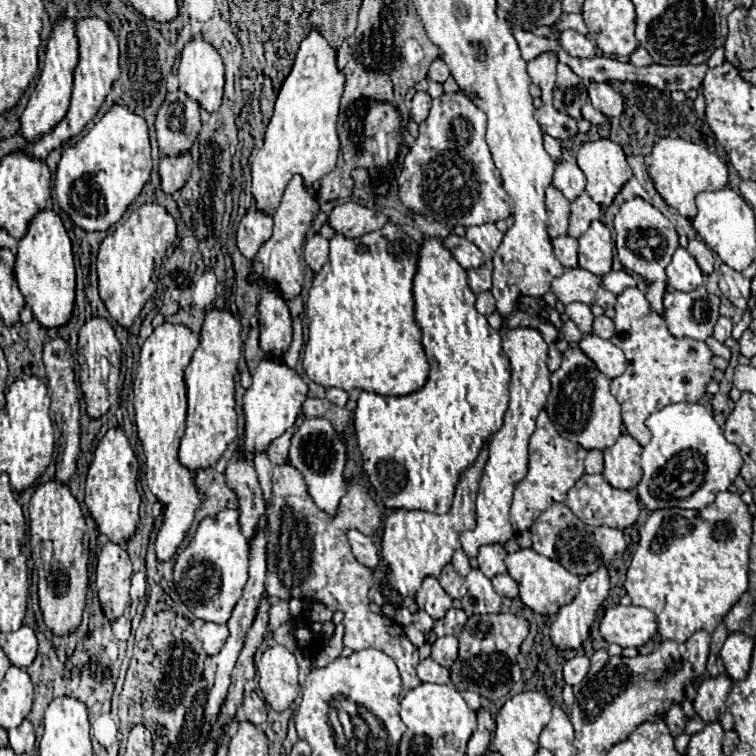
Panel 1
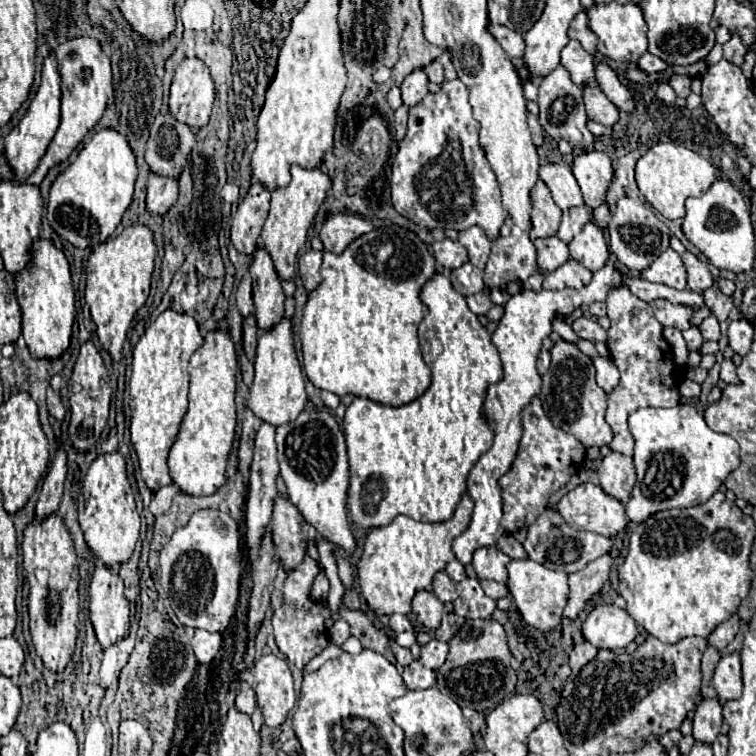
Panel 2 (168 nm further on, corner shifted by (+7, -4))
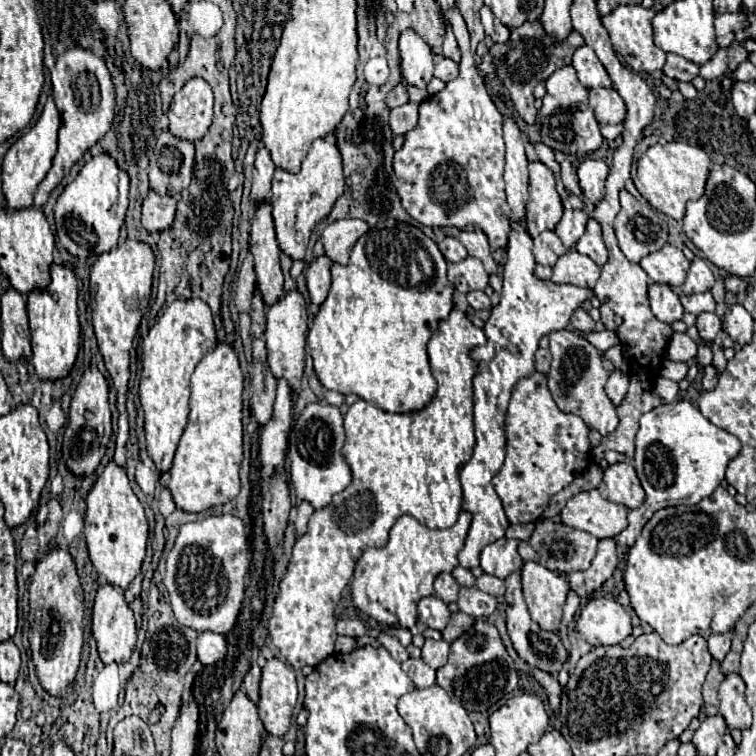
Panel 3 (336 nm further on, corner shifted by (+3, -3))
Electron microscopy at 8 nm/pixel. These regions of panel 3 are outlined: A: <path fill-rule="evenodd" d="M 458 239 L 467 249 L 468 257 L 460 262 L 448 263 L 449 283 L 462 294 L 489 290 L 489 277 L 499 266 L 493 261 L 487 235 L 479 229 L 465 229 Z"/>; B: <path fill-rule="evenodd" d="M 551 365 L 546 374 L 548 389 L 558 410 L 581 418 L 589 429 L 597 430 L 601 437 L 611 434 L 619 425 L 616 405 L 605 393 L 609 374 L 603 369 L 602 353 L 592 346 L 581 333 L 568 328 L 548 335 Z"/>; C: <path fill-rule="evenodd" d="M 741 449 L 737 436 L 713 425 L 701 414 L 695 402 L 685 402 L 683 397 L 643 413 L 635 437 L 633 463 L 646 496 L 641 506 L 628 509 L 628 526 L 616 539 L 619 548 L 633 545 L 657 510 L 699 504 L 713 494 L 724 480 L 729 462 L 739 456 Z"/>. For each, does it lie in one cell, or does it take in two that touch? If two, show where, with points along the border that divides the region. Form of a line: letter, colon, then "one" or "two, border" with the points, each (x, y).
A: two, border (468, 257), (476, 257), (490, 274)
B: one
C: one

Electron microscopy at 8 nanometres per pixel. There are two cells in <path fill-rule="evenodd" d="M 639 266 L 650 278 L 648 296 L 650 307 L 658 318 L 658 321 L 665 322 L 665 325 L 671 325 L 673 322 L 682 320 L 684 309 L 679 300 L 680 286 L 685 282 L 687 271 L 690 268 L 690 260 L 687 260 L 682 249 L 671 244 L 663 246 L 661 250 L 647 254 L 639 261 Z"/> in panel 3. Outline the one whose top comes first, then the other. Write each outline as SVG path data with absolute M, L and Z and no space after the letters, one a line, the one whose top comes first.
M668 243L661 250L641 258L639 266L648 274L652 283L666 284L679 290L685 282L690 260L687 260L682 249Z
M650 283L648 296L650 307L658 321L671 325L682 320L684 309L679 300L679 290L666 284Z

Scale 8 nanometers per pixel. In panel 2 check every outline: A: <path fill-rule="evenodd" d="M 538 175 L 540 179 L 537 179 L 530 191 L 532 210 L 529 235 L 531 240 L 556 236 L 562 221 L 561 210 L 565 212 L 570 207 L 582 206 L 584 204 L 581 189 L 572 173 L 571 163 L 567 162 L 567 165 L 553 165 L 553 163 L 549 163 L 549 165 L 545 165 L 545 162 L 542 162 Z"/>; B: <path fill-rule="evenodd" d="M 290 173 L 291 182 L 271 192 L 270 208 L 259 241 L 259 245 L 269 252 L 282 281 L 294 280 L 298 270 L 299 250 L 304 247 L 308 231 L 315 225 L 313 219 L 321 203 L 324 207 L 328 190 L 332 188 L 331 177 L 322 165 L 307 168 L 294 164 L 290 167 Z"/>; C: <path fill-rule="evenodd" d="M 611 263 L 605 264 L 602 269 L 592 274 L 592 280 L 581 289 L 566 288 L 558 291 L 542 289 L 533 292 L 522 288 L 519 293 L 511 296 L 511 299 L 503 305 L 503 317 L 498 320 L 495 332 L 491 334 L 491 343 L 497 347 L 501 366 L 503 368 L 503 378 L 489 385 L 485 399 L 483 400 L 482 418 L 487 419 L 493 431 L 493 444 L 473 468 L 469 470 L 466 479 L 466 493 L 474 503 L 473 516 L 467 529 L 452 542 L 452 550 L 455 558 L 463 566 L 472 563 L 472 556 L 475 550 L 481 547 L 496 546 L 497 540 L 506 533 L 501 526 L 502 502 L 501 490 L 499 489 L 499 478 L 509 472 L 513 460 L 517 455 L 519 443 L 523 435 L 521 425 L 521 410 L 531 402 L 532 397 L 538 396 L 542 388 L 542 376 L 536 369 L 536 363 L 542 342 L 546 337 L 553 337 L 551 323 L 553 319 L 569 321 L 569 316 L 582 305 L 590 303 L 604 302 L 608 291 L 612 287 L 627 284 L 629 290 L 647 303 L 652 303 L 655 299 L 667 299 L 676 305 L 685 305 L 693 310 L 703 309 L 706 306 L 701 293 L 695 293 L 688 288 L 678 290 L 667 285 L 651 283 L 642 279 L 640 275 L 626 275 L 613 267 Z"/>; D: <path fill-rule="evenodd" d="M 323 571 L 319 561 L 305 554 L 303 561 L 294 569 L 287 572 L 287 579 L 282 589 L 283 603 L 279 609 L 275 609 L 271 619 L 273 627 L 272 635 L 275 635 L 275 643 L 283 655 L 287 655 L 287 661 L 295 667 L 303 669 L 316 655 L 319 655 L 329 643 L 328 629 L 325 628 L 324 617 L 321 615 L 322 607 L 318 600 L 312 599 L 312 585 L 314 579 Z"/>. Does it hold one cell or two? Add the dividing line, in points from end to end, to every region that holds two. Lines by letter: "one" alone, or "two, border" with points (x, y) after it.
A: two, border (540, 177), (549, 189), (552, 199), (561, 209)
B: one
C: one
D: one

